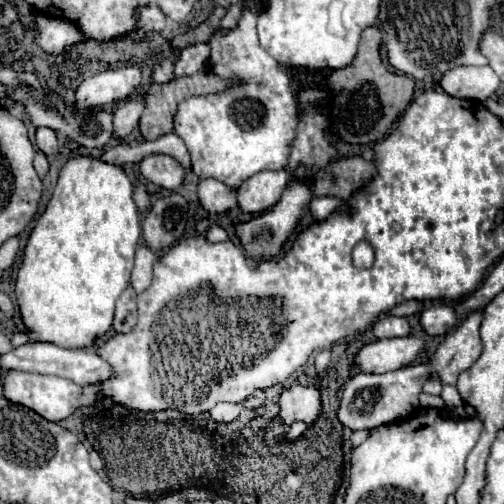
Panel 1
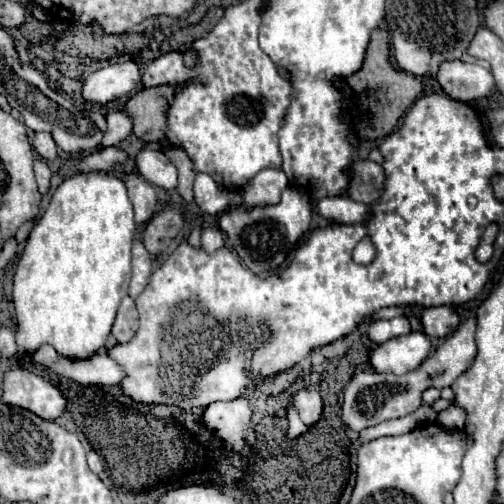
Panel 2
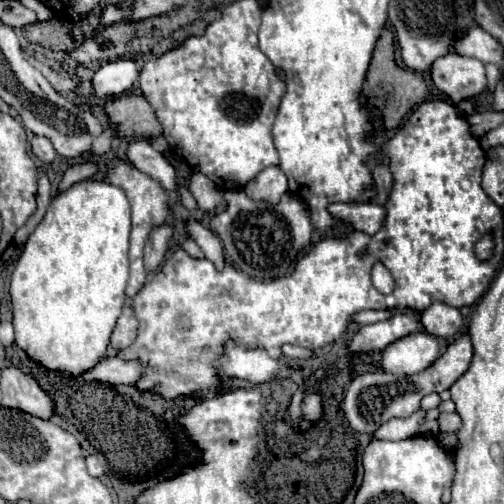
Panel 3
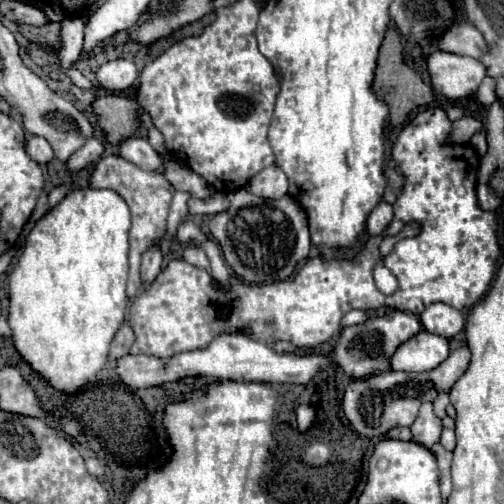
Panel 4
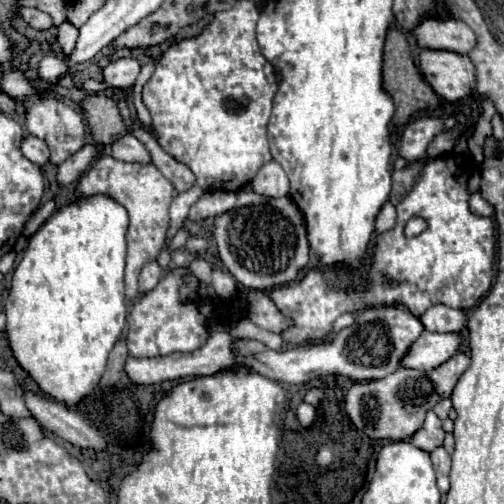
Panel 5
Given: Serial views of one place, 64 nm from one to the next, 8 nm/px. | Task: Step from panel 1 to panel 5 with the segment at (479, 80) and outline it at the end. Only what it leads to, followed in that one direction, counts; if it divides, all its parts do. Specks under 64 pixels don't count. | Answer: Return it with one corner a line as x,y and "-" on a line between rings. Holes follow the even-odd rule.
422,50
420,68
436,94
460,100
476,86
476,68
468,56
444,50

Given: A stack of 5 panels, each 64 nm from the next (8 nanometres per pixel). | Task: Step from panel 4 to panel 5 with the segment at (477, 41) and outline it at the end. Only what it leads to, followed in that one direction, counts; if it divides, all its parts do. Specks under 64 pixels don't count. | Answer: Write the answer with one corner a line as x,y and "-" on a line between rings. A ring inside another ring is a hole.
424,18
414,36
422,48
450,50
458,54
468,54
476,46
476,34
462,20
452,18

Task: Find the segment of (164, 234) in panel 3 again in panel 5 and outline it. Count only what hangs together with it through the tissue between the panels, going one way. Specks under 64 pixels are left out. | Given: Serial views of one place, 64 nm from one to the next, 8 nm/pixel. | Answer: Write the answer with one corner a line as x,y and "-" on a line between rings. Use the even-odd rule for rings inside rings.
148,260
144,264
142,272
140,272
140,292
152,290
158,284
160,276
162,276
162,268
158,266
158,262
156,260

